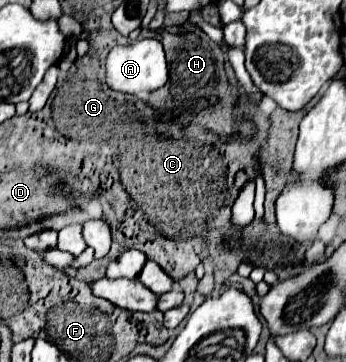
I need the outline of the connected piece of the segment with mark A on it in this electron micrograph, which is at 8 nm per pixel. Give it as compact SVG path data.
M153 36L153 38L135 40L129 46L115 46L107 56L105 78L107 78L109 88L117 92L125 92L125 94L141 94L147 90L161 88L169 78L169 70L167 70L165 52L159 38Z

